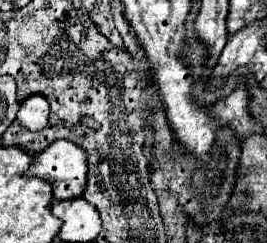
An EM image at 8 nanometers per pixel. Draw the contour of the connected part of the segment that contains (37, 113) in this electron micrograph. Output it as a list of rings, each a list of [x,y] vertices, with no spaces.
[[[31,95],[29,99],[25,99],[17,113],[17,121],[31,131],[43,129],[47,125],[47,117],[49,117],[49,103],[43,95]]]

